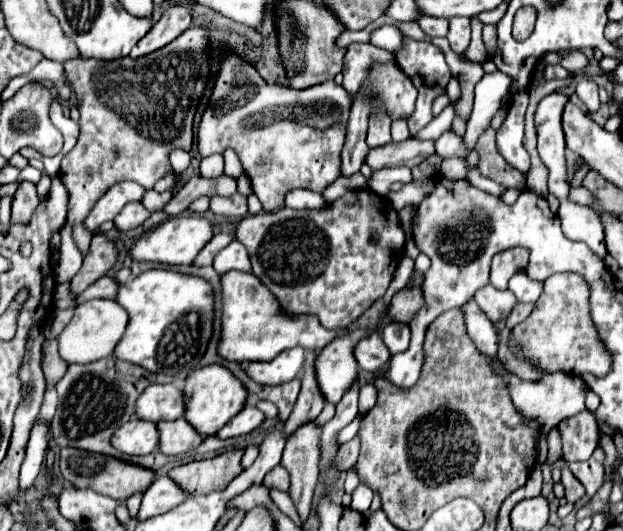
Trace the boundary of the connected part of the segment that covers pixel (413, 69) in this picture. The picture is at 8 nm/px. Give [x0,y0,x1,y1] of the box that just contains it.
[396,36,450,136]

